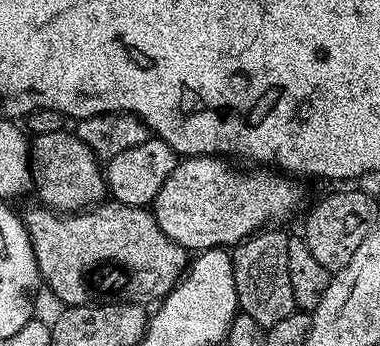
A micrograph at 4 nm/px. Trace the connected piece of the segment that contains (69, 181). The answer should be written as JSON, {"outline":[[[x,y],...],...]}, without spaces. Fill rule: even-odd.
{"outline":[[[63,128],[56,132],[33,135],[30,142],[30,177],[33,193],[38,193],[37,201],[51,210],[59,212],[77,212],[98,205],[107,197],[106,175],[103,163],[69,129]]]}

